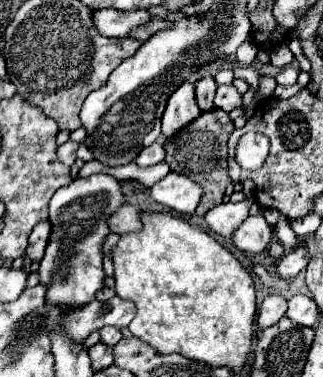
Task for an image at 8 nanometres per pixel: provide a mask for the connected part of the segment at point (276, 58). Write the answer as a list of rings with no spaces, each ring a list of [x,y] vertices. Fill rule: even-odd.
[[[286,43],[278,45],[278,47],[274,49],[274,53],[270,55],[270,63],[272,63],[274,67],[278,67],[278,69],[288,67],[292,61],[294,61],[294,55],[292,55],[292,53],[290,53],[290,49],[286,47]]]

